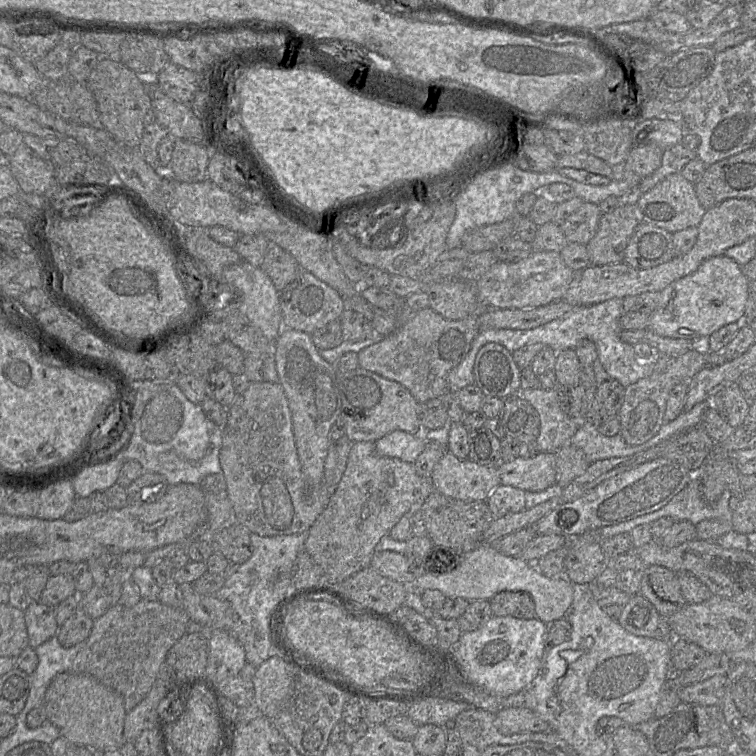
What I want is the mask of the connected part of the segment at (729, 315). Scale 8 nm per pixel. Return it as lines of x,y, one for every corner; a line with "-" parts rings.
726,255
706,259
699,268
684,276
660,291
659,306
649,315
649,328
662,337
691,340
695,346
704,347
705,339
721,327
742,322
747,299
750,295
750,280
742,272
741,266

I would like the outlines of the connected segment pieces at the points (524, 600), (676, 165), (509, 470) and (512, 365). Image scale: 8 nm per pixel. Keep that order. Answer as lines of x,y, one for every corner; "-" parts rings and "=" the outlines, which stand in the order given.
505,589
490,600
492,616
512,616
520,619
536,618
532,598
524,591
=
681,143
665,149
660,166
639,183
638,193
650,190
670,174
680,173
683,167
695,158
697,158
696,150
687,149
=
538,452
530,458
517,457
498,465
500,483
538,492
557,482
555,453
=
498,343
482,346
474,362
473,374
474,384
485,396
504,399
521,391
521,369
512,353

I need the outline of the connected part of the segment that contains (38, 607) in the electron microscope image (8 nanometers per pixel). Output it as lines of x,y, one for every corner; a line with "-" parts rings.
32,601
24,611
30,647
36,648
57,635
59,625
55,618
55,607

